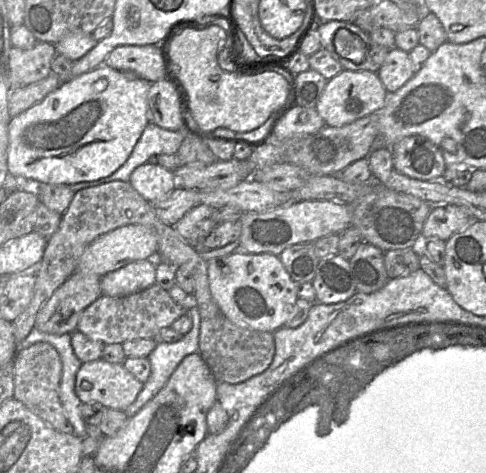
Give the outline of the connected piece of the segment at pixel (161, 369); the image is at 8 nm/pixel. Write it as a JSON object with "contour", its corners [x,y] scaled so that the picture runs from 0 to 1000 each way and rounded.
{"contour":[[[401,658],[385,660],[395,674],[395,693],[362,723],[325,721],[307,748],[309,793],[280,846],[259,865],[263,884],[276,879],[346,808],[370,765],[387,751],[409,740],[412,666]]]}

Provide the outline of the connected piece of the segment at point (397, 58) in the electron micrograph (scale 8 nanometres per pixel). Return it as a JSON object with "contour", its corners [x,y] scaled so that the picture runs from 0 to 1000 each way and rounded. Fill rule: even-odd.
{"contour":[[[809,99],[774,154],[802,199],[831,182],[854,152],[842,112]]]}

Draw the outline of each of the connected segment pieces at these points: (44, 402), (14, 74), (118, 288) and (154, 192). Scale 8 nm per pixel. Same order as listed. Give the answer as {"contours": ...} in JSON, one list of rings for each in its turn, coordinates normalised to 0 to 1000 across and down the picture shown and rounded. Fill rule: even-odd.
{"contours":[[[[76,723],[58,736],[39,738],[29,755],[29,833],[66,873],[109,907],[152,918],[150,901],[136,882],[121,820],[128,797],[128,765],[117,740],[97,723]]],[[[78,87],[64,104],[25,97],[19,112],[21,190],[78,173],[105,154],[105,131],[115,118],[113,95]]],[[[319,548],[265,556],[208,586],[210,624],[253,628],[296,613],[321,598]]],[[[307,345],[284,351],[272,364],[265,387],[307,427],[337,423],[366,395],[358,364]]]]}

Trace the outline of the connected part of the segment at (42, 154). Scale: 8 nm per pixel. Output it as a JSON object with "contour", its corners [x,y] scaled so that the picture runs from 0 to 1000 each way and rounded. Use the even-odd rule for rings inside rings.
{"contour":[[[216,135],[146,165],[84,216],[23,249],[16,366],[97,389],[156,389],[230,370],[270,328],[309,258],[309,175]]]}

